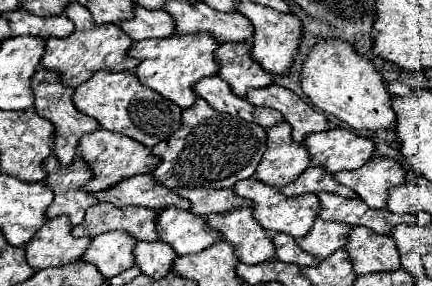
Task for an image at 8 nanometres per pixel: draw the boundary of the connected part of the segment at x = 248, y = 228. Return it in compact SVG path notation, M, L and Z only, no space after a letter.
M236 209L226 213L212 213L206 217L208 225L224 235L236 247L242 263L264 263L274 259L274 241L252 217L252 209Z

